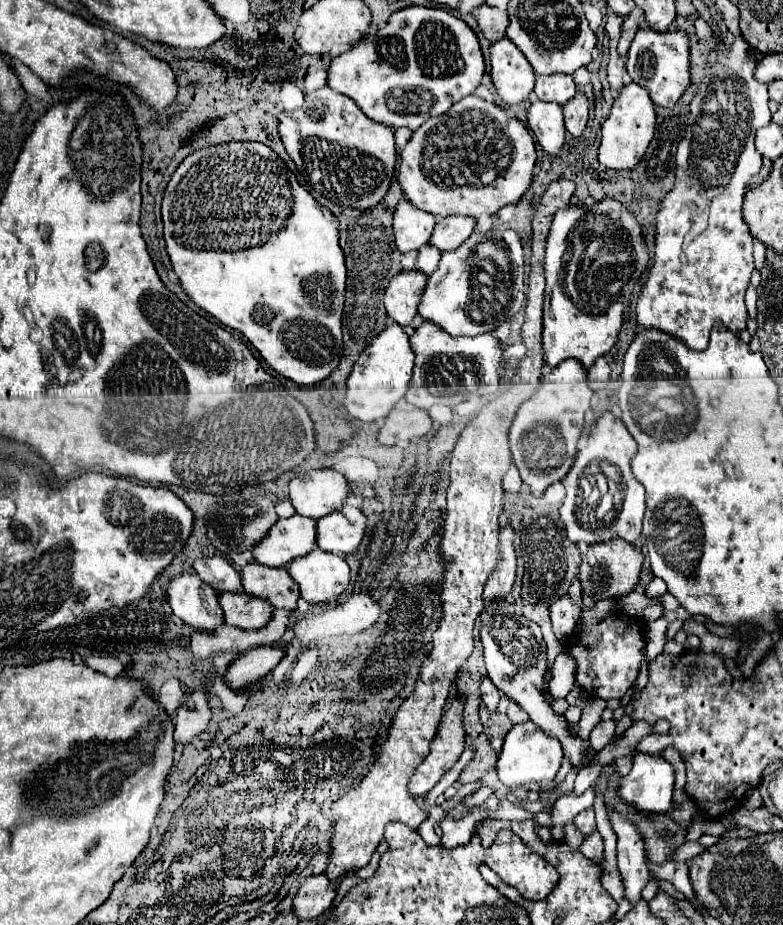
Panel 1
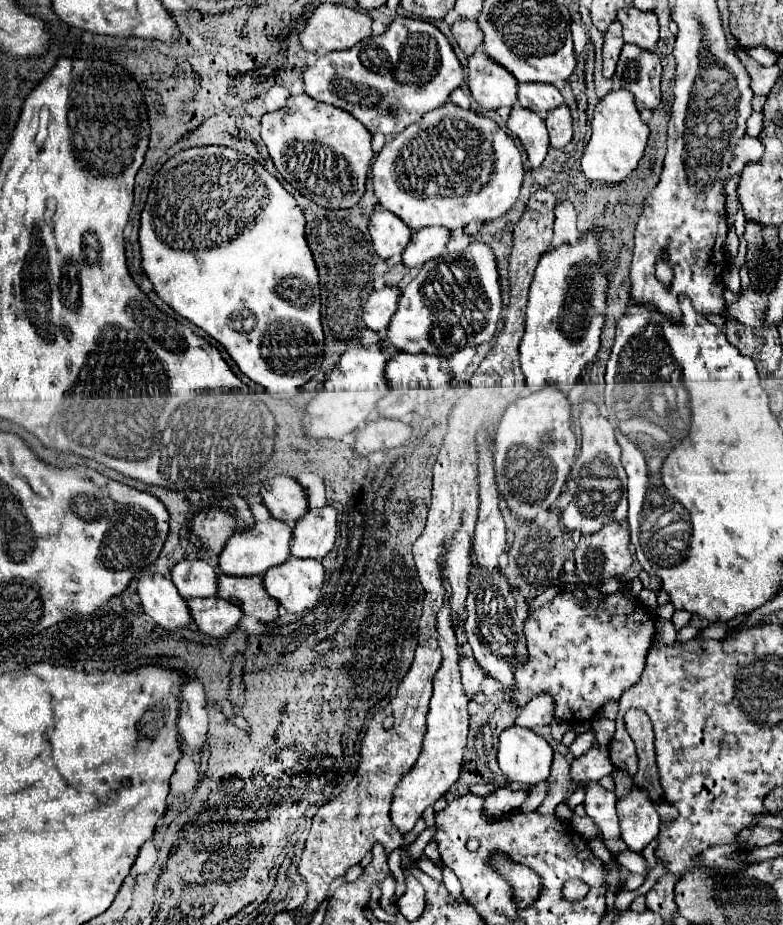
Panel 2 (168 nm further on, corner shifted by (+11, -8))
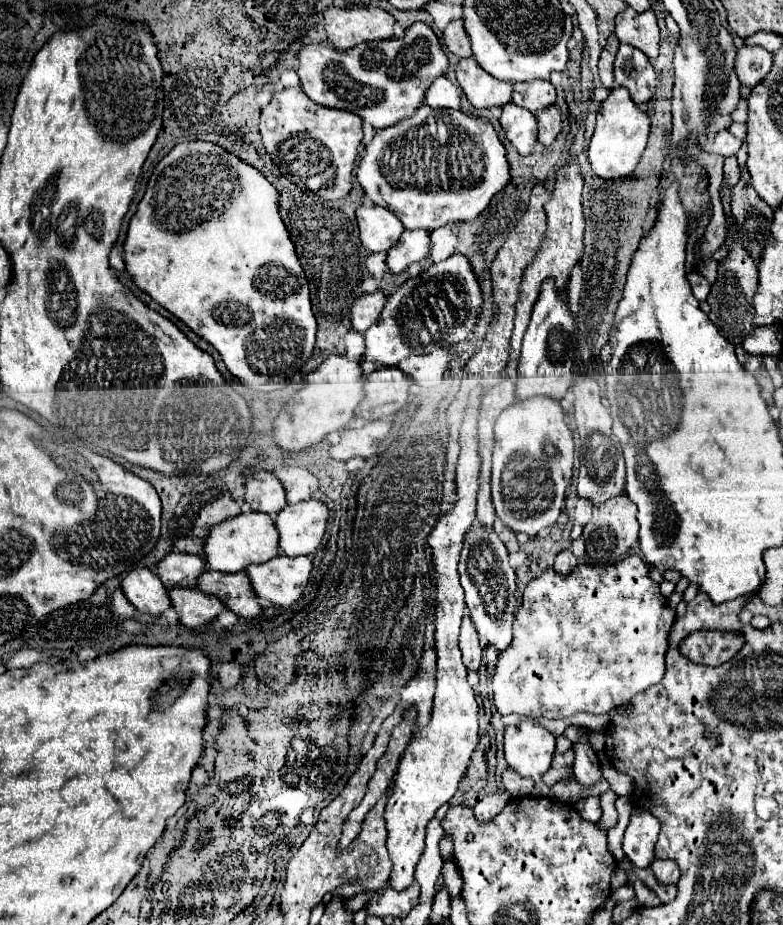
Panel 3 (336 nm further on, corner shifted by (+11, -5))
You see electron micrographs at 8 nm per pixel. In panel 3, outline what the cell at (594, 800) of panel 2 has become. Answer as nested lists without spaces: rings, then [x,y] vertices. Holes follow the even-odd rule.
[[[584,739],[580,743],[574,743],[574,753],[576,753],[576,761],[574,761],[572,769],[574,769],[576,783],[582,785],[584,789],[594,787],[602,779],[602,769],[600,769],[594,749]]]

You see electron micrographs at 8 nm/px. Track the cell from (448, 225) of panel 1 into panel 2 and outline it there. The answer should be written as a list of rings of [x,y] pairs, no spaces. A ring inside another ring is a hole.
[[[440,226],[412,232],[412,238],[402,256],[402,264],[408,268],[420,268],[424,262],[444,254],[448,240],[450,232]]]

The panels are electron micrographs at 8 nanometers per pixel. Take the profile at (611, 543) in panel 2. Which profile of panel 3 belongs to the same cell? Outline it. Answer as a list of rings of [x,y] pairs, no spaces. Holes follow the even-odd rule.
[[[616,497],[616,499],[610,499],[610,501],[594,507],[592,519],[584,527],[584,533],[582,535],[586,539],[586,553],[590,557],[590,563],[594,563],[594,565],[606,565],[610,561],[616,561],[618,557],[628,555],[630,547],[638,539],[636,507],[628,501],[628,497]]]

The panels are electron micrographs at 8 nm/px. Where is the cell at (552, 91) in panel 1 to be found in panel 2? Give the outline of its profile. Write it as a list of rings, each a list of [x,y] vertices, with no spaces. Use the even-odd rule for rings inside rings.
[[[520,84],[518,88],[518,104],[536,114],[546,114],[562,104],[562,94],[552,84]]]

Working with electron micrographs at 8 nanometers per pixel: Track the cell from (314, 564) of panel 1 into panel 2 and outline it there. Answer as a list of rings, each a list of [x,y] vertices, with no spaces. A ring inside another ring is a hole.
[[[288,558],[284,564],[268,568],[262,576],[262,584],[286,612],[298,614],[318,602],[324,584],[324,568],[320,560]]]

